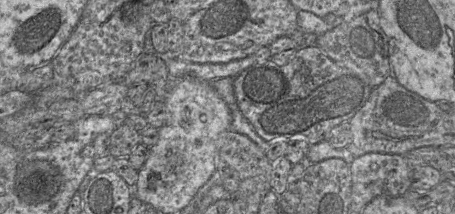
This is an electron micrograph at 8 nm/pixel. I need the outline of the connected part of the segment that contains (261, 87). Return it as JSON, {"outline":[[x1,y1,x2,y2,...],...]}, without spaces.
{"outline":[[317,45,308,47,298,47,294,55,284,65,278,65,271,59,264,63,255,63,249,68,243,70,233,80,234,93,238,107,244,117,251,123,256,133,265,141,289,141,289,140,305,140,309,145,314,145,325,140,329,140,329,134,331,130,345,121,350,119,364,106,368,100,371,91,374,89,368,83,366,83,360,76,354,72,337,65,332,59,330,59]]}

